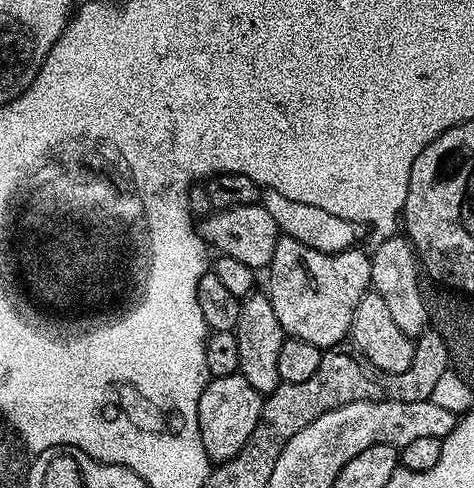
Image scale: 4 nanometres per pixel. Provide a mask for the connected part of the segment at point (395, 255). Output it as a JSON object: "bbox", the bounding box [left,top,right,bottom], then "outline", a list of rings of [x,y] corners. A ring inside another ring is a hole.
{"bbox":[370,236,429,339],"outline":[[[393,236],[382,244],[378,244],[371,251],[370,276],[372,277],[371,289],[386,300],[390,317],[394,324],[402,328],[408,338],[419,339],[419,334],[429,329],[428,309],[424,303],[422,289],[422,267],[416,257],[416,250],[412,243],[404,236]],[[400,237],[400,238],[399,238]]]}

